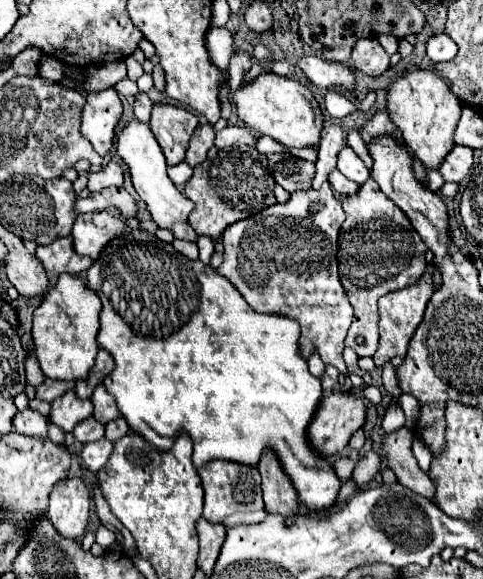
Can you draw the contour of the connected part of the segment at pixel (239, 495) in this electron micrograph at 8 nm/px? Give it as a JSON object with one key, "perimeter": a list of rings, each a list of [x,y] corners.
{"perimeter":[[[211,461],[205,469],[197,471],[205,489],[205,509],[203,517],[211,523],[223,523],[225,517],[237,511],[259,511],[263,509],[261,499],[261,477],[257,469],[247,465],[235,465],[231,461]]]}

